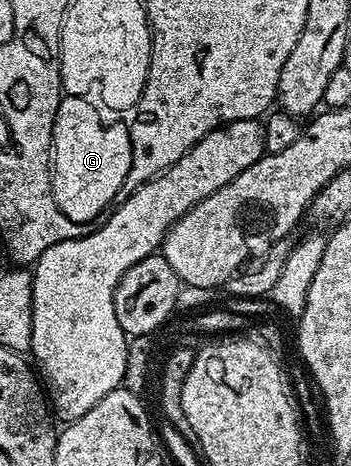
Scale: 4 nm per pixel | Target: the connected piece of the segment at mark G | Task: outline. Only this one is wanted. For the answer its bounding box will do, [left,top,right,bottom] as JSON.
[53,100,129,225]

